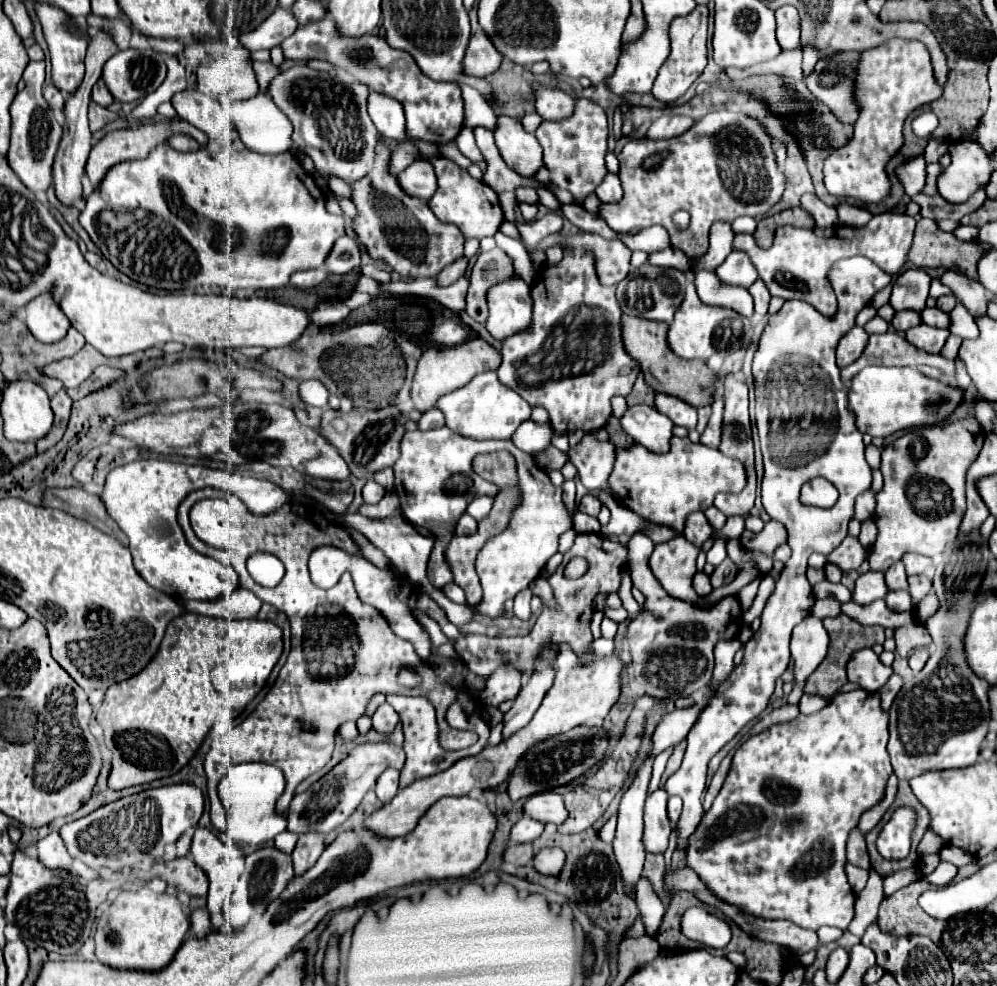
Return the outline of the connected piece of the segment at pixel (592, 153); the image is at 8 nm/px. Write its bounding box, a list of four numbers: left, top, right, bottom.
[535,99,607,205]

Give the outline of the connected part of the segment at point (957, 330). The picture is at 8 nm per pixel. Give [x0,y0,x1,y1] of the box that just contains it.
[949,301,979,339]

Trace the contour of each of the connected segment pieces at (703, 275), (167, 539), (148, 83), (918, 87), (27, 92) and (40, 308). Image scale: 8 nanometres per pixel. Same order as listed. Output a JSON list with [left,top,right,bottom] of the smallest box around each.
[[695,271,753,317],[101,459,289,601],[103,47,167,103],[823,39,941,203],[7,61,63,193],[25,293,69,343]]

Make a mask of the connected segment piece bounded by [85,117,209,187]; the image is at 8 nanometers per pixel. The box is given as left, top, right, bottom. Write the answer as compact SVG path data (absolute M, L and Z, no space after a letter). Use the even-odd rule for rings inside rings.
M175 117L175 119L169 119L165 123L139 123L139 125L133 125L133 127L127 127L127 129L115 129L115 131L109 131L97 145L93 145L91 149L91 155L89 155L89 161L87 161L87 175L93 183L93 187L97 187L101 183L101 179L105 177L105 173L121 163L121 161L129 161L129 159L143 159L147 157L157 145L161 143L167 143L173 135L189 135L193 137L197 143L205 145L209 142L209 138L203 131L199 131L197 127L193 127L191 123Z

